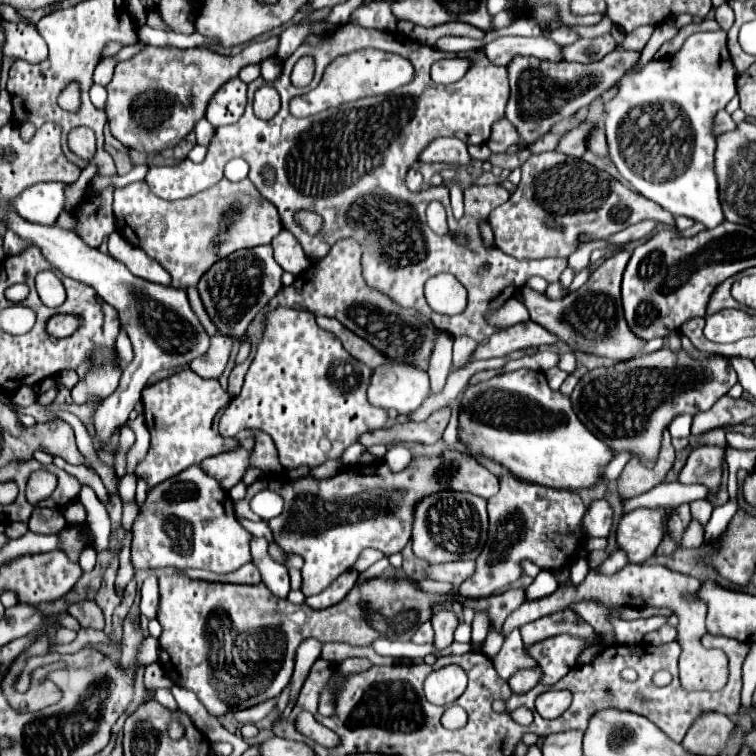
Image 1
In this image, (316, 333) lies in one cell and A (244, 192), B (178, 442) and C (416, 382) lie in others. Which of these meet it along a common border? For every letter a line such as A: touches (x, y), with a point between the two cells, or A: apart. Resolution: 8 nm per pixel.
A: apart
B: touches (225, 436)
C: touches (368, 399)

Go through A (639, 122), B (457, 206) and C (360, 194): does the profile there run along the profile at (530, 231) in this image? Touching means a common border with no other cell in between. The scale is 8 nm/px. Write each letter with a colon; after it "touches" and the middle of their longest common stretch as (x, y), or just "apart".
A: touches (655, 202)
B: apart
C: touches (527, 258)

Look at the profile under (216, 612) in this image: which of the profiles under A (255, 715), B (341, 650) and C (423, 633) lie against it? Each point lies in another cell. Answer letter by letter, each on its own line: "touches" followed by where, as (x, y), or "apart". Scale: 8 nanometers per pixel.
A: touches (254, 705)
B: touches (348, 644)
C: touches (417, 628)

